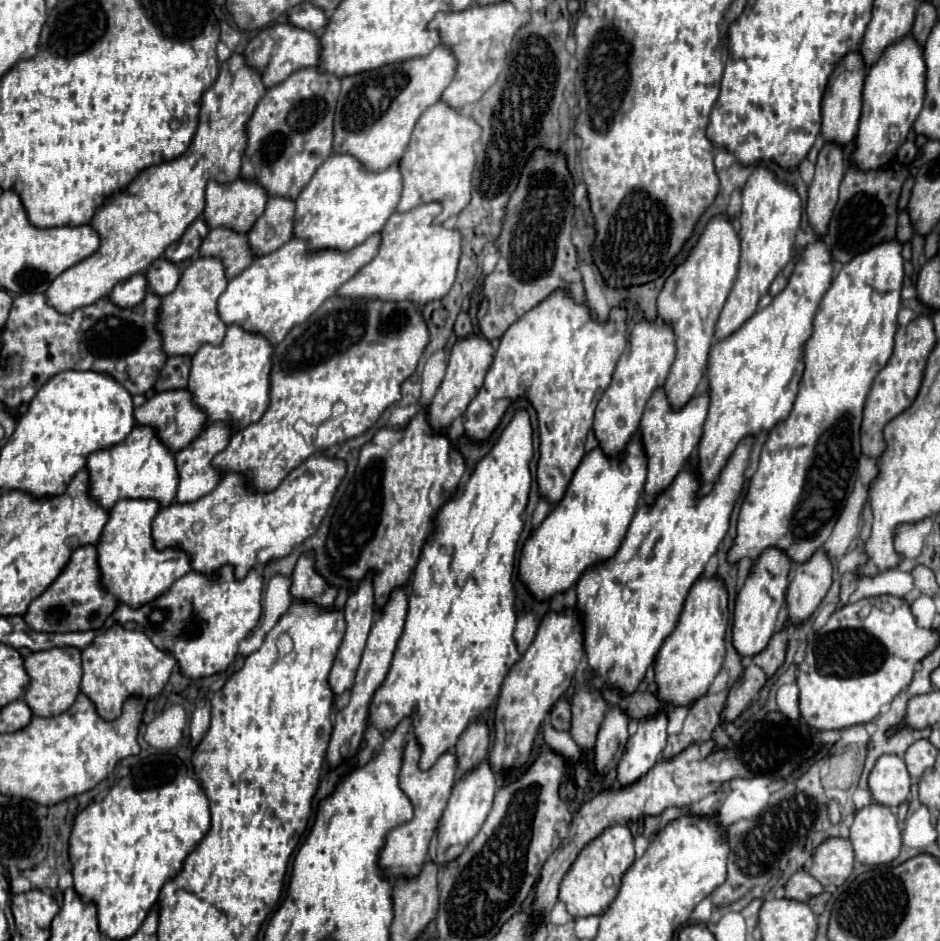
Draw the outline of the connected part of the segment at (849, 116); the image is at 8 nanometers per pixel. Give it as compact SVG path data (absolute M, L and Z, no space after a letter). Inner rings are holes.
M852 51L844 55L834 67L828 81L828 89L822 99L822 135L826 141L840 141L840 145L846 145L856 137L860 111L862 111L864 79L866 79L866 65L860 51Z

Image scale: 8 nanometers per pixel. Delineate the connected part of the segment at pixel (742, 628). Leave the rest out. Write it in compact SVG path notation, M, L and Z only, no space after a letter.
M778 547L766 549L752 563L750 575L744 581L744 587L740 589L740 593L736 597L736 607L734 607L732 637L734 637L734 647L736 647L736 651L740 655L756 655L756 653L760 653L768 645L772 633L776 631L780 609L786 603L786 587L788 587L790 567L792 567L790 557Z

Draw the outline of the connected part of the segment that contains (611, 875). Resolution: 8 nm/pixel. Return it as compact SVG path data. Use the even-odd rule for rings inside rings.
M610 825L596 839L592 839L572 863L560 885L560 899L566 903L568 913L574 917L602 915L614 901L620 889L620 879L634 863L634 841L628 825Z

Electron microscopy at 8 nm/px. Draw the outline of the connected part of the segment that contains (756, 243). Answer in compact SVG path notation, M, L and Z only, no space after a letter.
M756 167L748 177L742 191L742 213L740 213L740 271L738 279L726 299L716 325L716 339L726 339L732 335L746 319L756 311L758 299L768 293L770 283L792 259L796 231L800 227L802 201L794 185L776 179L776 175L766 167Z

